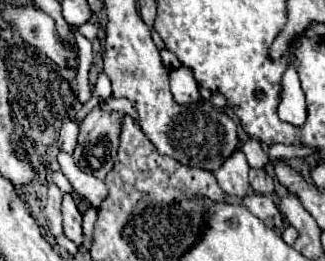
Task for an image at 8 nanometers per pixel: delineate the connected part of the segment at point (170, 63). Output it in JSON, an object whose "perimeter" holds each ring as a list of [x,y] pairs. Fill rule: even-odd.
{"perimeter":[[[161,48],[161,50],[159,50],[159,54],[161,54],[163,66],[165,66],[167,70],[177,70],[177,68],[181,68],[181,62],[177,60],[177,56],[175,56],[171,50],[167,50],[167,48]]]}

